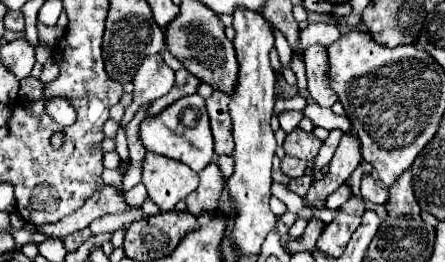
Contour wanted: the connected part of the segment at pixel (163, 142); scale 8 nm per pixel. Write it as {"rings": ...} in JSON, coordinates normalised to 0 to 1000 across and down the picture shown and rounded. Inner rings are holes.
{"rings":[[[449,359],[413,366],[413,374],[396,382],[391,397],[382,397],[378,412],[369,412],[360,435],[319,458],[315,534],[333,580],[391,603],[400,618],[422,626],[436,656],[449,656],[481,603],[481,534],[476,534],[476,504],[472,504],[458,374]]]}

